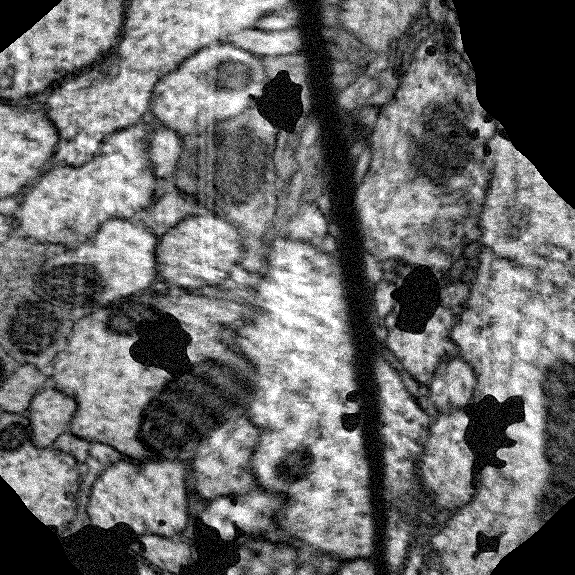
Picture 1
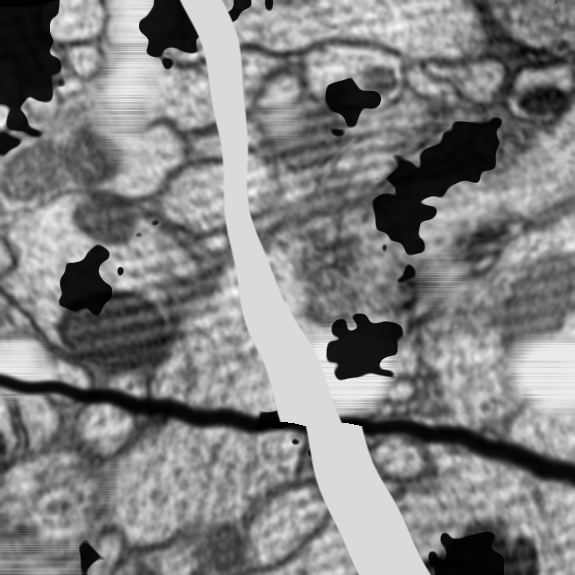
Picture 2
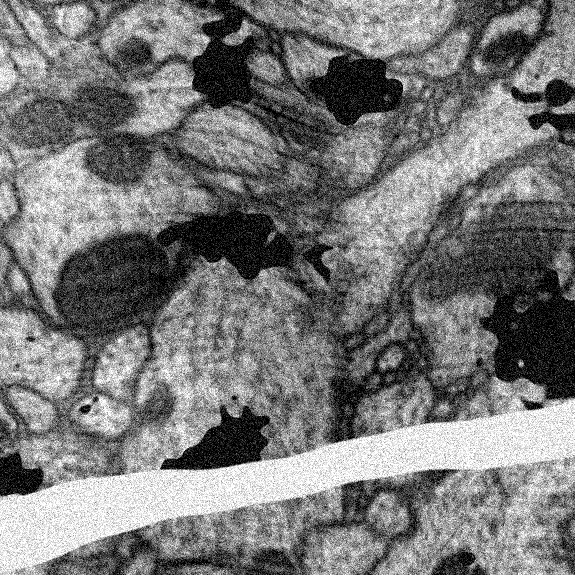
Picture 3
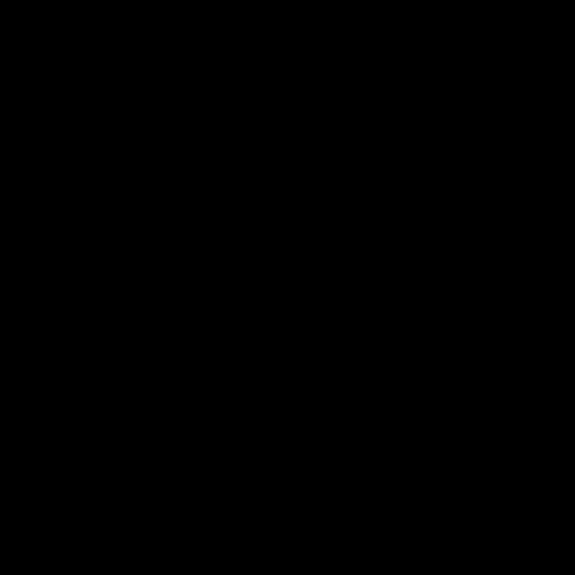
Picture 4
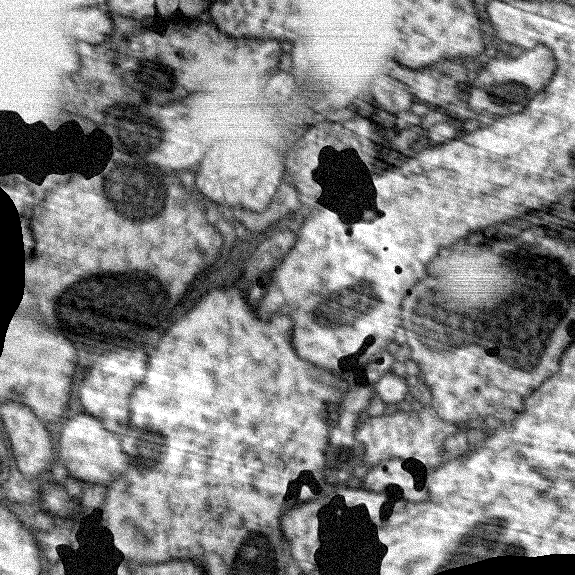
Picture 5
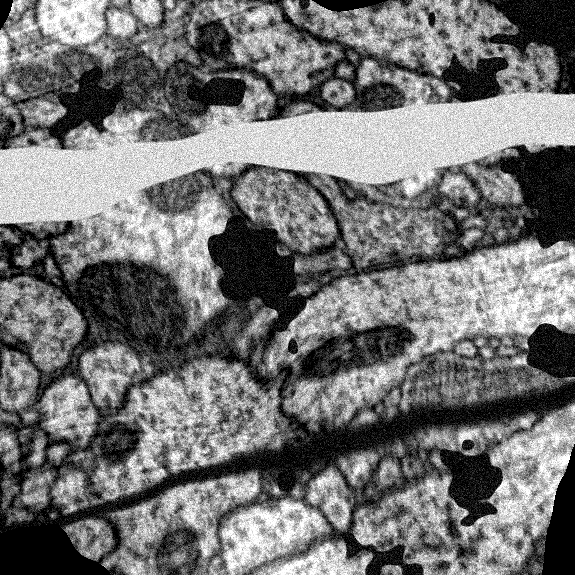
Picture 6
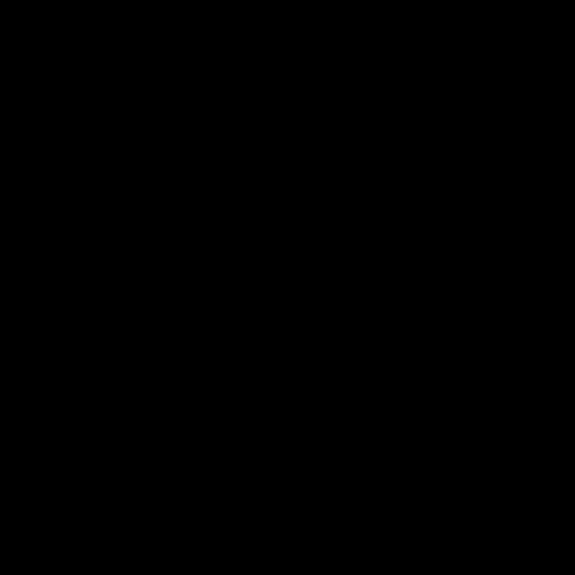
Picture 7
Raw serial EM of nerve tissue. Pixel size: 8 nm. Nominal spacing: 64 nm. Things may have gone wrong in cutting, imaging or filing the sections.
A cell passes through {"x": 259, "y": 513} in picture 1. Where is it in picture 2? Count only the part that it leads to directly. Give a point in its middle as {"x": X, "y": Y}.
{"x": 110, "y": 430}

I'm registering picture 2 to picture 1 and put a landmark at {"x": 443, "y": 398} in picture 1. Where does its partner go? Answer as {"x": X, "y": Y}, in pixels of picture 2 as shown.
{"x": 379, "y": 460}

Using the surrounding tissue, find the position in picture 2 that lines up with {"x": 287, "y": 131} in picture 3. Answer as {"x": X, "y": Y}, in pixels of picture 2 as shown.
{"x": 291, "y": 154}

